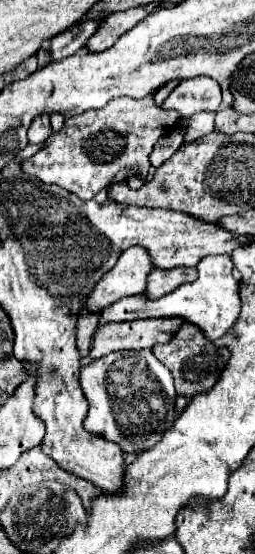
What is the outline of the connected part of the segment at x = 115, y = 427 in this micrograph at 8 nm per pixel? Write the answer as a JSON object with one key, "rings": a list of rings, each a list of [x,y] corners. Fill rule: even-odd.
{"rings":[[[151,350],[111,352],[81,368],[79,384],[89,402],[85,430],[119,444],[125,452],[143,452],[155,446],[161,434],[175,422],[175,398],[171,372]]]}

